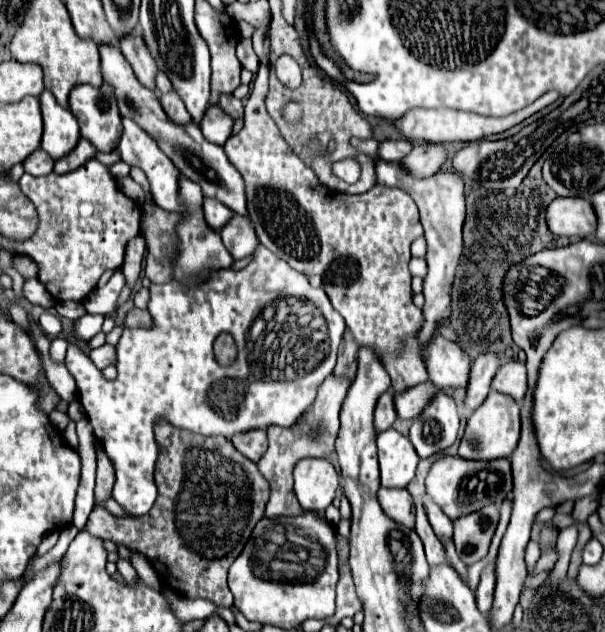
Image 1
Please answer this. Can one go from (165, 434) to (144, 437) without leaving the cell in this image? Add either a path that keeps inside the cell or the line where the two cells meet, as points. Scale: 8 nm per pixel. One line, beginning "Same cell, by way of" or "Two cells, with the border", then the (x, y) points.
Two cells, with the border (157, 491), (154, 472), (156, 460), (159, 456), (159, 448), (153, 427), (156, 420), (167, 420), (176, 428), (204, 436), (220, 435)

